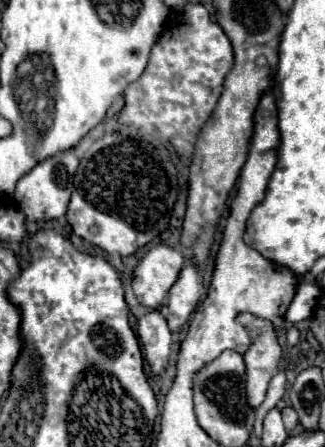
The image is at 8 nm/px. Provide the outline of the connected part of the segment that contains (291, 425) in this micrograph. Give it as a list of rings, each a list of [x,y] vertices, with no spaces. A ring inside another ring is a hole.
[[[285,407],[283,411],[283,425],[287,431],[295,431],[297,429],[297,413],[293,407]]]

